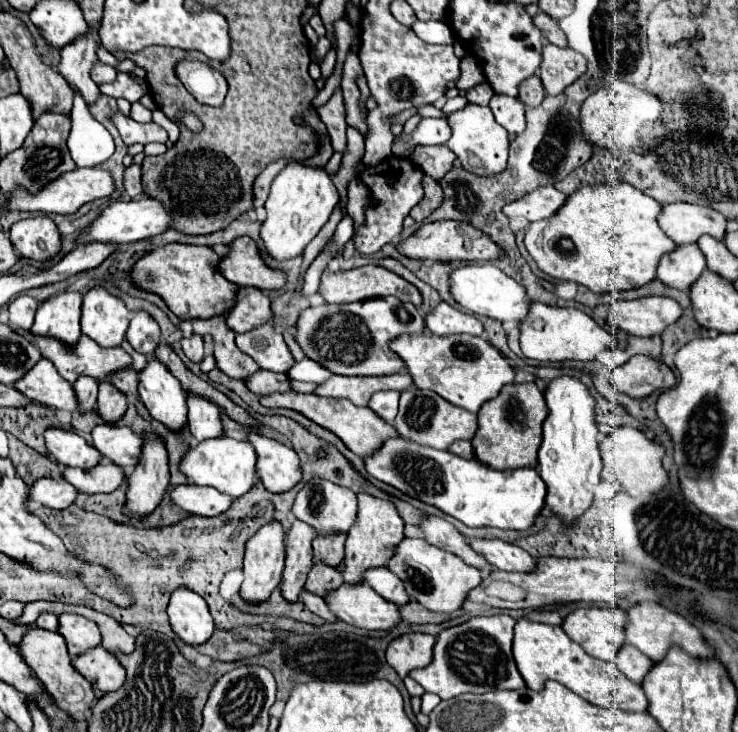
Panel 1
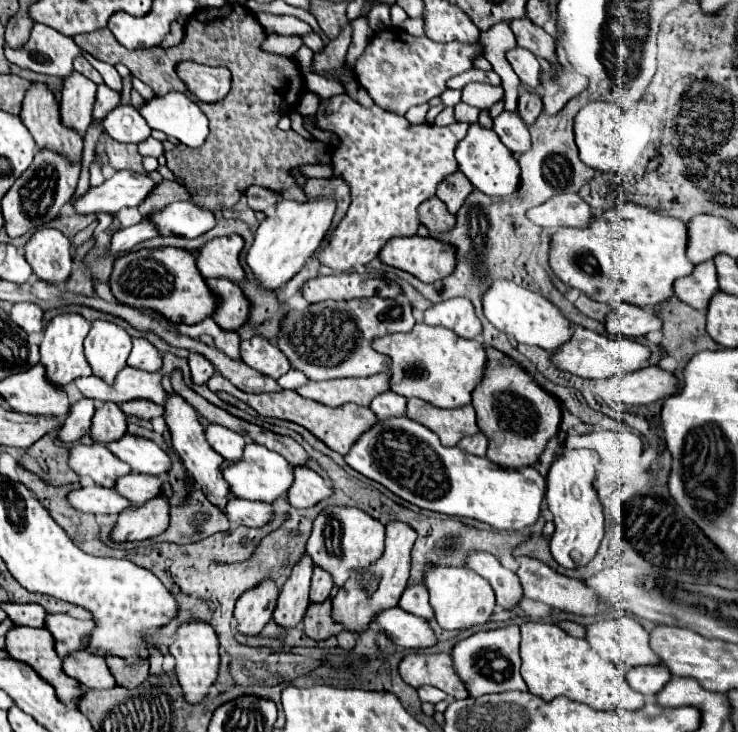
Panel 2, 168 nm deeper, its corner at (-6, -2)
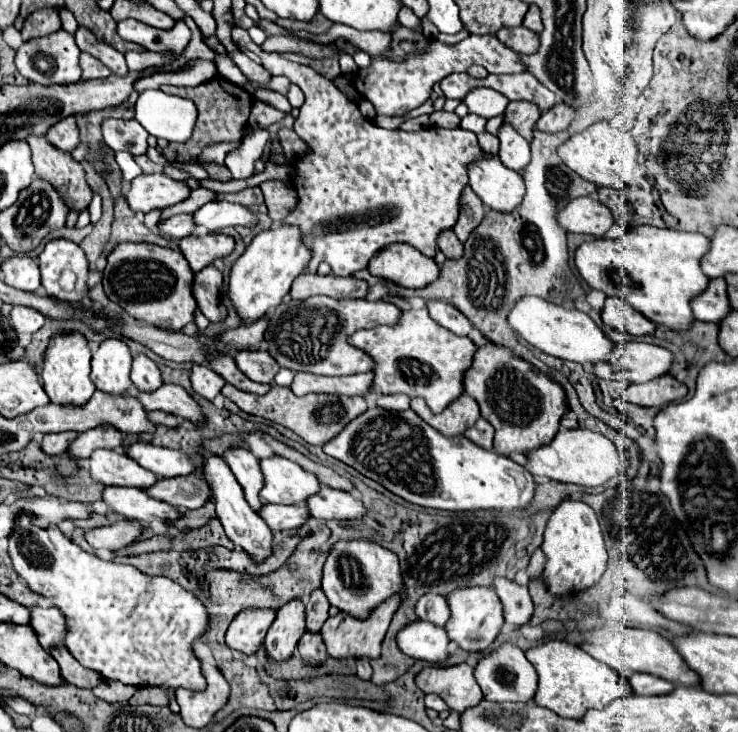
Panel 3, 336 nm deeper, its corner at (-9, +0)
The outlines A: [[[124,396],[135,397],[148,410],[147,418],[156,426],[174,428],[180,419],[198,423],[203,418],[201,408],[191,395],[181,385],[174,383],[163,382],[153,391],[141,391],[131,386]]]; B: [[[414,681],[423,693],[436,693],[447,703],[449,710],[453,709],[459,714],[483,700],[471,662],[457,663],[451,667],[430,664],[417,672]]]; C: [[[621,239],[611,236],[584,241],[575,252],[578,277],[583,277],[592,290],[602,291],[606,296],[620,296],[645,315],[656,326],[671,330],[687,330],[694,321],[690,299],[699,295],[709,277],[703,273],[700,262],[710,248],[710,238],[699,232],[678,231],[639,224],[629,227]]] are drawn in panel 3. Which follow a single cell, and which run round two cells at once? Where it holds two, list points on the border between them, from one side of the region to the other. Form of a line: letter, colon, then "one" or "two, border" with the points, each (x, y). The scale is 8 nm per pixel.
A: two, border (148, 411), (155, 409), (165, 410), (174, 414), (179, 419)
B: one
C: one

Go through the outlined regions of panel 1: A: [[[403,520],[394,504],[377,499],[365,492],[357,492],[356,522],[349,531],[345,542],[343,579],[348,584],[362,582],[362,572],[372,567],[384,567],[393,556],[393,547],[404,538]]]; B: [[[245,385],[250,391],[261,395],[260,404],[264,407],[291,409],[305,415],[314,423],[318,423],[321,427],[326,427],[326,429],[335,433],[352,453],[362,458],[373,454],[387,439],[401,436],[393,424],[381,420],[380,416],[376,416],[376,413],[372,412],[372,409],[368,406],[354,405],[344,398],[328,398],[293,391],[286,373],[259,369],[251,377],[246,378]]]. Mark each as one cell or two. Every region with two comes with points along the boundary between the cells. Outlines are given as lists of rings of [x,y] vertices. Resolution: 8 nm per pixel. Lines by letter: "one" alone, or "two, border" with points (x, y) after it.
A: one
B: two, border (292, 390), (276, 392), (261, 396)

